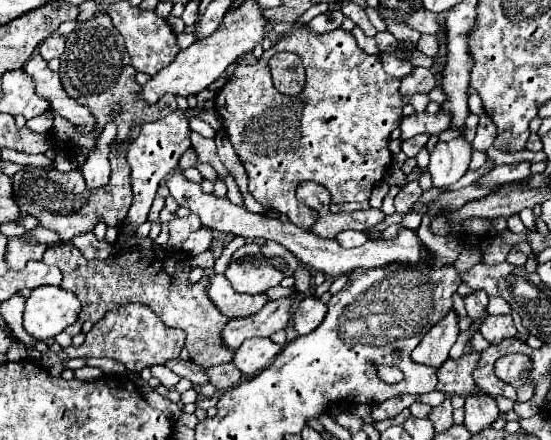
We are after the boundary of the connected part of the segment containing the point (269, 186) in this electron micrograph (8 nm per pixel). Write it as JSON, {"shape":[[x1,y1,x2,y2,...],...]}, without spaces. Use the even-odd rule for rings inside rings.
{"shape":[[295,23,291,31,269,51,261,55,255,65,237,65,225,87,217,93,215,105,223,121,227,139,231,141,237,157,241,159,247,177,249,193,265,207,285,213,291,223,303,229,311,229,317,219,317,211,301,205,295,197,295,189,303,181,317,181,331,193,331,211,357,211,369,209,371,189,383,179,389,163,389,137,403,119,403,99,399,93,401,81,383,71,381,55,367,55,357,47,355,37,349,31,335,29,329,33,313,33,305,23],[277,51,293,51,301,57,307,73,307,83,301,95,285,97,271,81,269,57]]}

